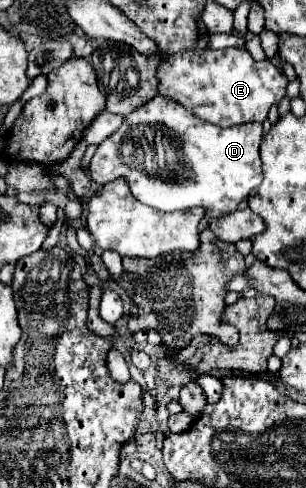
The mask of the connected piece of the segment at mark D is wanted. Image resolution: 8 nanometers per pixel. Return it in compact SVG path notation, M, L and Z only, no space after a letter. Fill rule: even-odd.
M156 95L152 101L130 113L122 127L98 145L98 151L90 161L90 177L100 185L124 177L140 203L160 211L180 211L200 205L206 211L206 219L222 217L236 211L238 203L262 183L262 161L258 151L260 141L262 123L222 129L218 125L210 125L208 121L198 121L182 105ZM148 133L154 133L154 137L174 137L176 143L182 145L186 167L178 173L178 179L162 179L146 173L144 165L148 153Z

